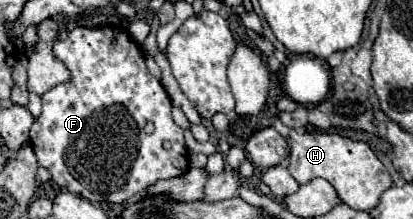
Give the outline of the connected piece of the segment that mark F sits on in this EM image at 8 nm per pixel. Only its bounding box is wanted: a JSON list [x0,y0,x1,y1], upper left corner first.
[31,25,189,203]

